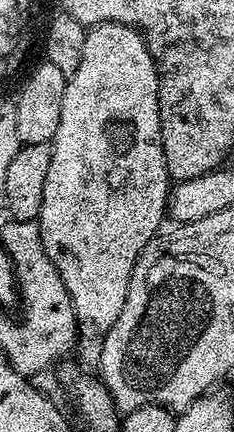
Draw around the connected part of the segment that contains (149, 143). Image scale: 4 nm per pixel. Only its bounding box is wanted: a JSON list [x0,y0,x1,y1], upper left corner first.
[37,23,169,369]

